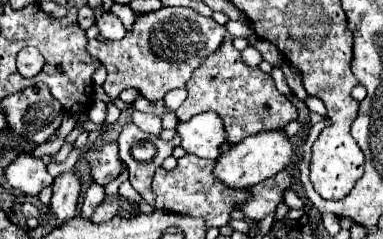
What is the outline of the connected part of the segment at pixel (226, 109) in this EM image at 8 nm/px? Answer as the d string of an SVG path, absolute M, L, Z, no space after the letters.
M232 38L224 42L224 46L220 46L216 54L210 54L206 58L204 66L200 66L196 74L192 74L192 78L188 80L186 90L188 98L176 110L178 120L184 122L200 112L214 110L224 122L224 134L228 144L238 144L246 136L258 134L262 130L284 128L290 120L298 118L298 110L284 94L276 90L272 76L264 74L260 68L248 66L242 60L240 50L234 48Z

